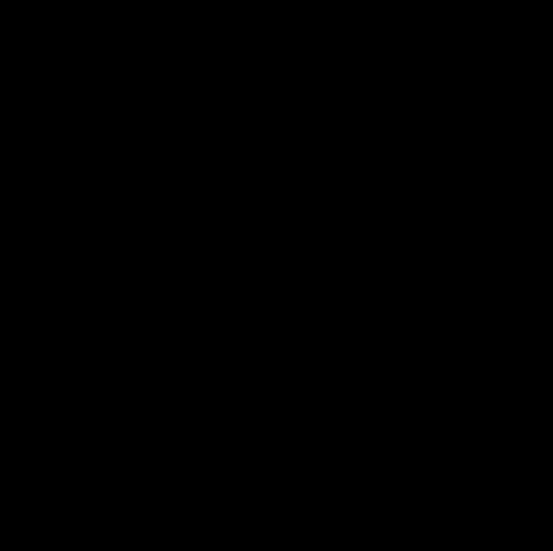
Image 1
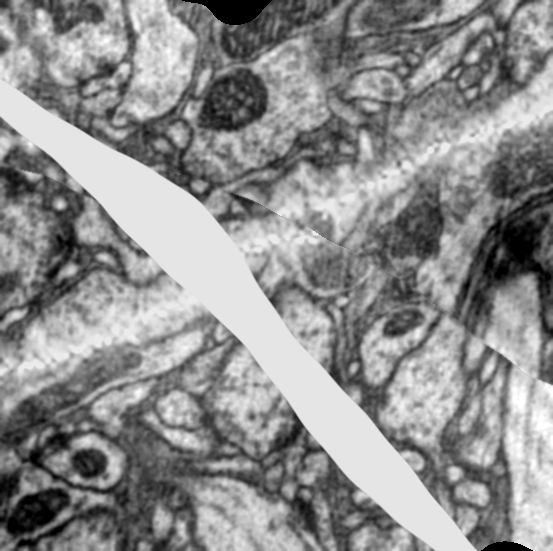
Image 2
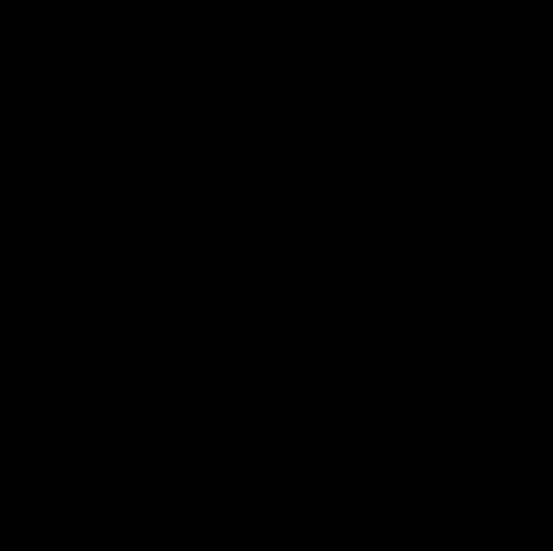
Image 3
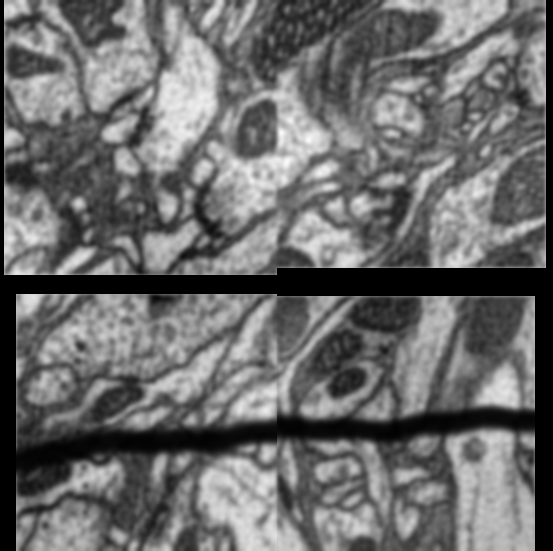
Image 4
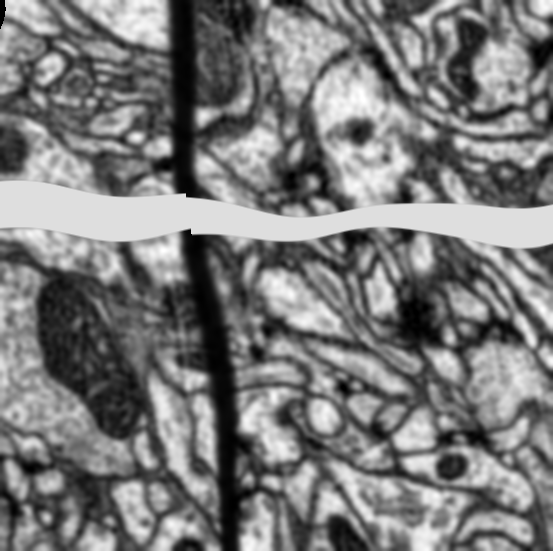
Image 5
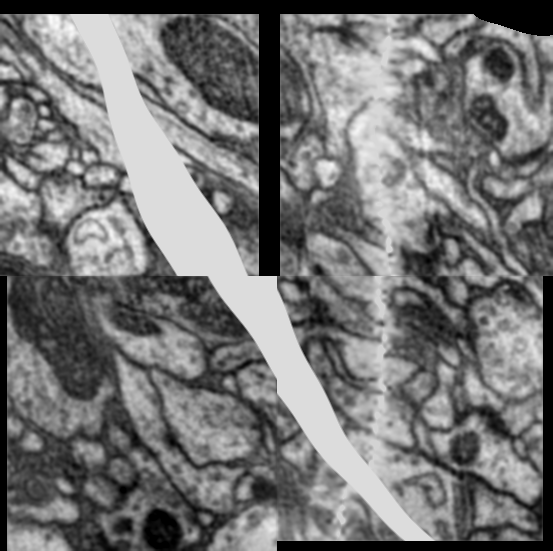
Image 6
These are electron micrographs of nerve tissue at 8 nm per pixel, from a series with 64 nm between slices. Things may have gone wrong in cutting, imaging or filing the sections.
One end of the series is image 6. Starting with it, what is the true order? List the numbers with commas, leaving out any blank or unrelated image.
6, 5, 4, 2

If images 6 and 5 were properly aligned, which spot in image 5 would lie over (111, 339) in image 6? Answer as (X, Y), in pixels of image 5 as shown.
(152, 374)

